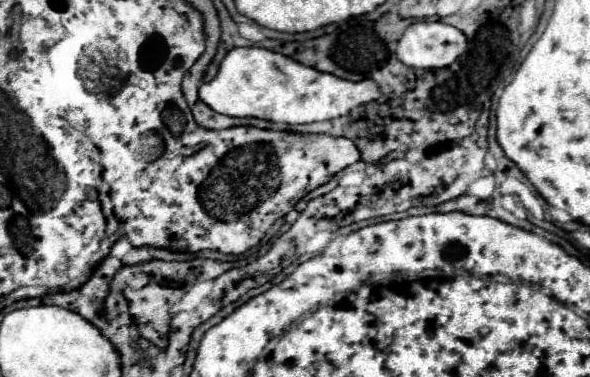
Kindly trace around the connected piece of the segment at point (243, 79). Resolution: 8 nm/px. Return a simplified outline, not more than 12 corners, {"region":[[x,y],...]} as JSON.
{"region":[[253,46],[229,50],[199,88],[225,116],[309,124],[377,100]]}

